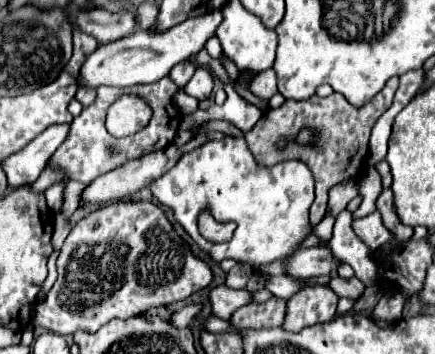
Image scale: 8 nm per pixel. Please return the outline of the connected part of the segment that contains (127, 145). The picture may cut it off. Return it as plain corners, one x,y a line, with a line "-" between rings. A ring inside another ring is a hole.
164,76
160,80
156,80
156,84
136,84
136,86
128,86
128,88
116,88
116,86
100,86
96,88
96,100
94,104
86,106
82,110
80,116
74,118
74,122
70,124
70,132
68,138
62,142
62,146
54,152
54,156
50,158
52,166
62,168
70,180
78,180
84,184
90,184
90,180
96,180
96,176
102,176
104,172
110,172
114,168
118,168
120,164
126,164
128,160
140,158
148,152
166,148
168,144
172,144
174,136
178,134
178,126
180,126
180,110
176,108
172,96
178,92
180,88
176,88
176,84
172,84
170,76
-
122,94
136,94
136,96
144,96
150,106
152,106
152,117
150,124
136,132
130,138
114,138
108,134
106,126
104,126
104,118
106,118
106,110
108,106

